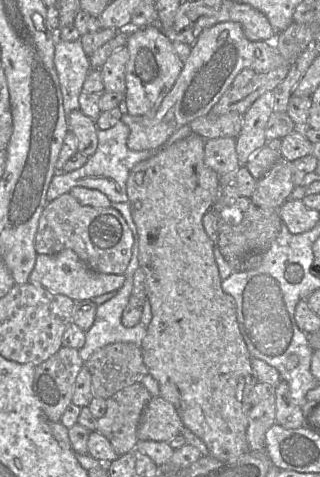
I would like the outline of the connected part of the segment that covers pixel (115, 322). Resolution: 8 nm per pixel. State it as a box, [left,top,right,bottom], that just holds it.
[78,235,147,361]

